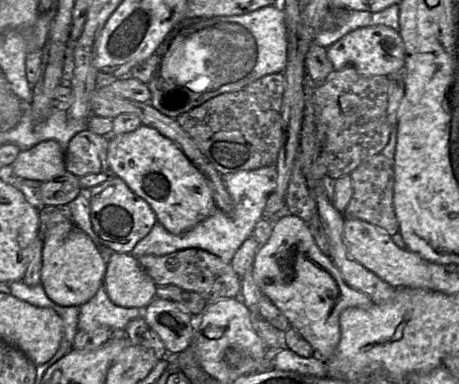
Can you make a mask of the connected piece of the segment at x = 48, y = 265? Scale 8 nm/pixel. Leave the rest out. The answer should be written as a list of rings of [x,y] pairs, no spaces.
[[[72,220],[50,227],[43,240],[41,285],[47,296],[60,306],[81,306],[104,284],[107,263],[91,238]]]

